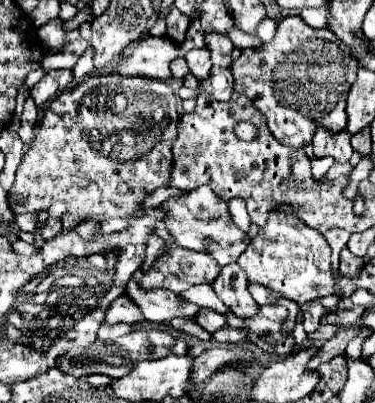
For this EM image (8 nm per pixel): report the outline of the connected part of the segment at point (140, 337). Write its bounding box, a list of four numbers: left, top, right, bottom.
[56,330,188,378]

